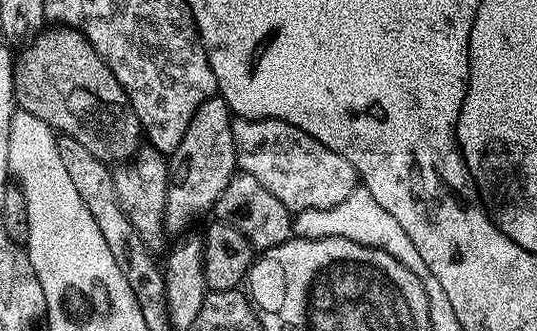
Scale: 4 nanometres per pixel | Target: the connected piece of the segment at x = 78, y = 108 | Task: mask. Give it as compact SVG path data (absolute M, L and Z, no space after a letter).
M48 28L32 41L23 54L24 68L16 70L16 104L23 113L38 116L38 120L51 126L57 135L78 140L82 148L88 149L103 162L124 164L136 158L142 146L138 116L128 102L122 84L118 84L106 60L98 56L84 34L71 28Z

